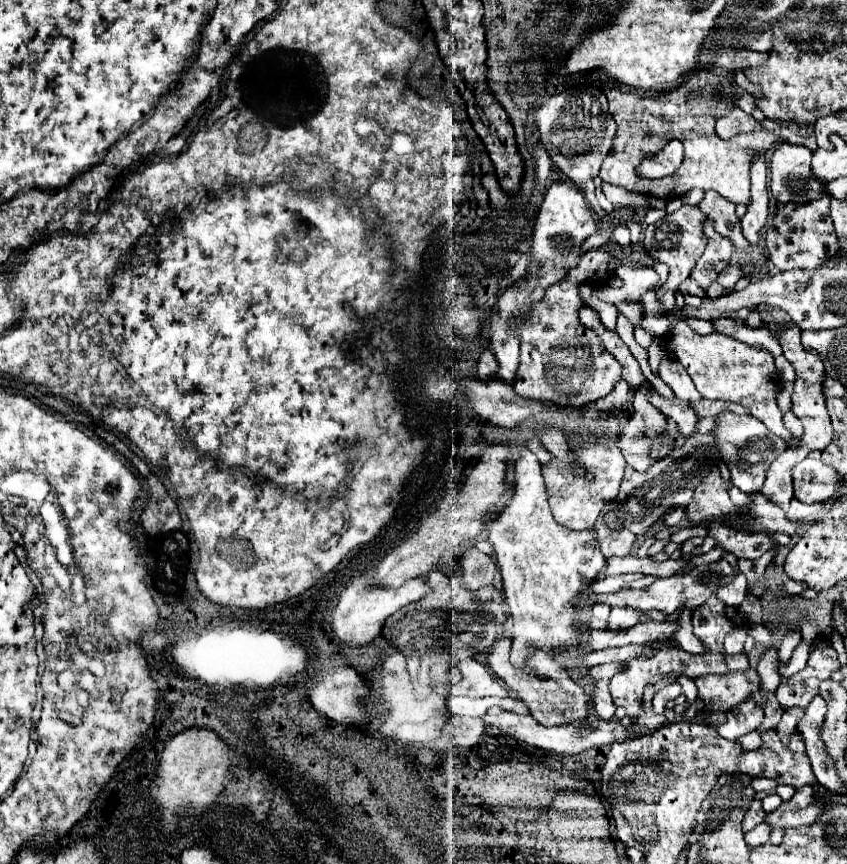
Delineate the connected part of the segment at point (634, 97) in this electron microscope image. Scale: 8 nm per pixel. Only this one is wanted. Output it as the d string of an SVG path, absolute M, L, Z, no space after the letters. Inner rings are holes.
M745 48L711 50L705 66L701 66L679 88L663 96L639 96L633 92L611 90L607 94L607 100L609 100L609 114L617 124L617 132L613 138L613 148L603 160L603 166L599 172L601 180L621 186L625 190L635 190L663 200L681 198L689 190L701 188L701 190L715 190L733 204L747 204L751 156L745 152L745 148L767 150L775 142L775 138L769 132L751 132L751 134L739 136L737 140L725 142L715 132L715 120L725 114L725 108L733 104L729 96L731 90L727 86L729 76L733 78L735 70L755 68L763 60L765 60L763 52L753 52ZM671 138L677 138L685 146L685 158L679 170L659 180L637 178L635 168L641 162L641 158L661 152Z

